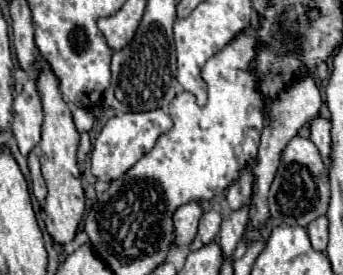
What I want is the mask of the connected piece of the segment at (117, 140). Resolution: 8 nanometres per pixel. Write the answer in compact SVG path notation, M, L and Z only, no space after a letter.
M162 109L144 111L144 113L124 113L124 115L110 117L92 147L92 175L108 183L114 179L120 179L122 175L126 175L130 167L134 167L134 163L142 155L146 155L154 147L156 139L170 127L172 127L172 119Z

